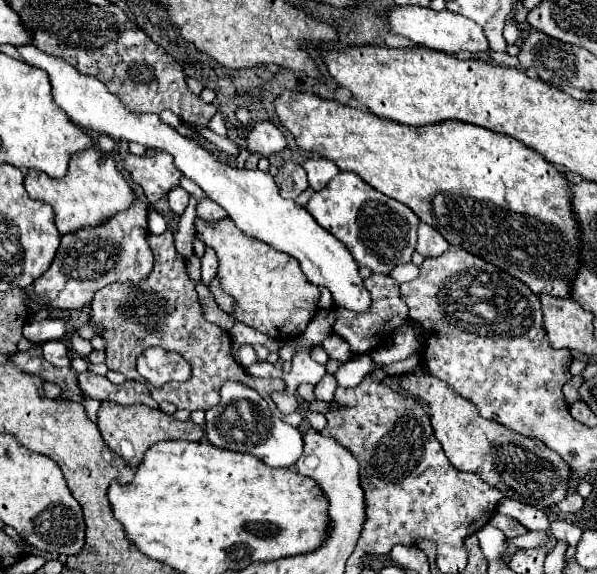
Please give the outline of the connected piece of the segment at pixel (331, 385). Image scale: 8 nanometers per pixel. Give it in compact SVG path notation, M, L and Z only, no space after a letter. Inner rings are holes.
M325 375L325 379L315 387L315 397L324 402L331 402L333 401L334 392L337 387L338 384L336 379L333 379L333 375ZM323 391L325 391L325 395L323 395Z

